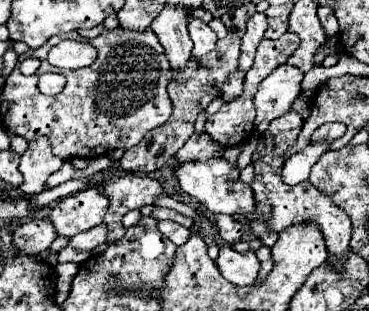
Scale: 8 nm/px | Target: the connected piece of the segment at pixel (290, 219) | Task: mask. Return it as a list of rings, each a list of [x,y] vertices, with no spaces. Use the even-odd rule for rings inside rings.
[[[289,112],[287,116],[271,122],[269,130],[261,136],[261,142],[259,142],[257,150],[253,152],[255,180],[253,180],[251,188],[253,188],[255,200],[257,200],[257,212],[255,214],[259,214],[259,218],[263,218],[263,220],[267,218],[269,230],[273,230],[273,232],[281,232],[281,230],[285,230],[293,224],[305,222],[305,220],[319,224],[321,230],[323,230],[323,236],[325,236],[329,256],[333,258],[335,266],[341,270],[343,262],[347,260],[349,240],[351,240],[351,222],[349,222],[347,214],[343,210],[339,210],[327,194],[319,194],[319,190],[311,182],[301,182],[299,186],[287,186],[281,180],[281,168],[283,168],[283,162],[285,162],[283,156],[295,144],[301,126],[303,126],[303,118],[297,112]]]

